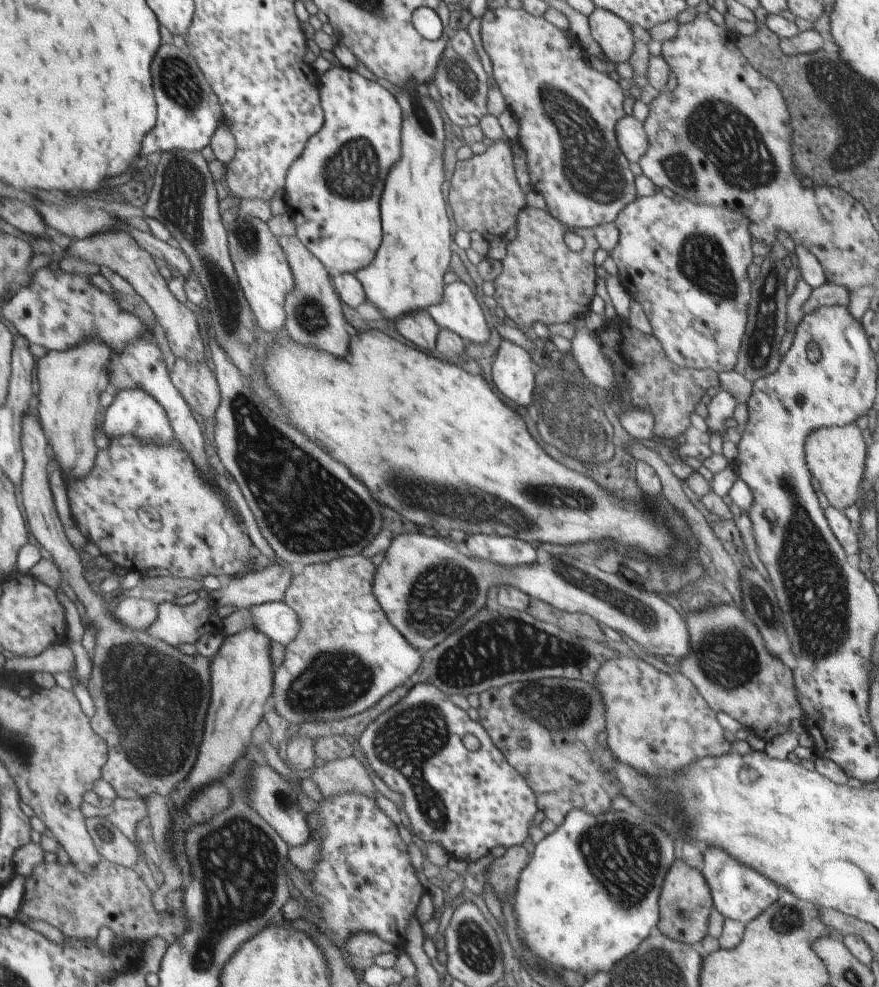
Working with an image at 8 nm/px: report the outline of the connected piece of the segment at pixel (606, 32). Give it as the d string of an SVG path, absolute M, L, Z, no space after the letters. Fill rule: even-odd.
M594 7L586 16L593 40L601 47L611 63L628 62L633 50L633 36L627 24L615 13Z

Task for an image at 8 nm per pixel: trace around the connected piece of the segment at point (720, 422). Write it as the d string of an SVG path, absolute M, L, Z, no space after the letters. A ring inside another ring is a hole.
M721 391L711 397L710 402L706 406L707 416L704 421L707 426L707 433L722 435L722 438L729 437L732 433L725 427L725 420L732 418L733 408L738 402L725 391Z

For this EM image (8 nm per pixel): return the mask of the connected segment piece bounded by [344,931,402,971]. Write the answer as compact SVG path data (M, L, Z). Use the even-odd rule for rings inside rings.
M358 931L349 940L348 949L344 953L344 957L351 968L361 968L364 971L375 964L377 956L380 957L380 955L389 952L394 955L402 954L397 953L396 948L393 948L392 944L389 944L384 938L378 937L376 933Z

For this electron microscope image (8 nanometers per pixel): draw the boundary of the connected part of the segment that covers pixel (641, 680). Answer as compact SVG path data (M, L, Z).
M625 655L601 662L590 683L600 692L604 703L605 746L620 761L642 775L669 776L704 756L719 756L730 750L729 743L723 738L724 728L715 719L716 712L709 708L691 682L677 671L664 674L638 657Z

